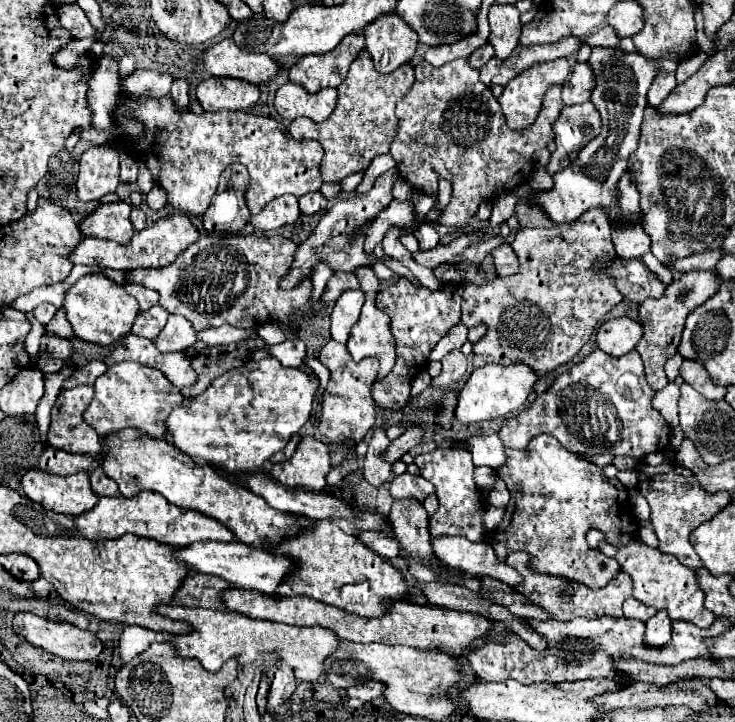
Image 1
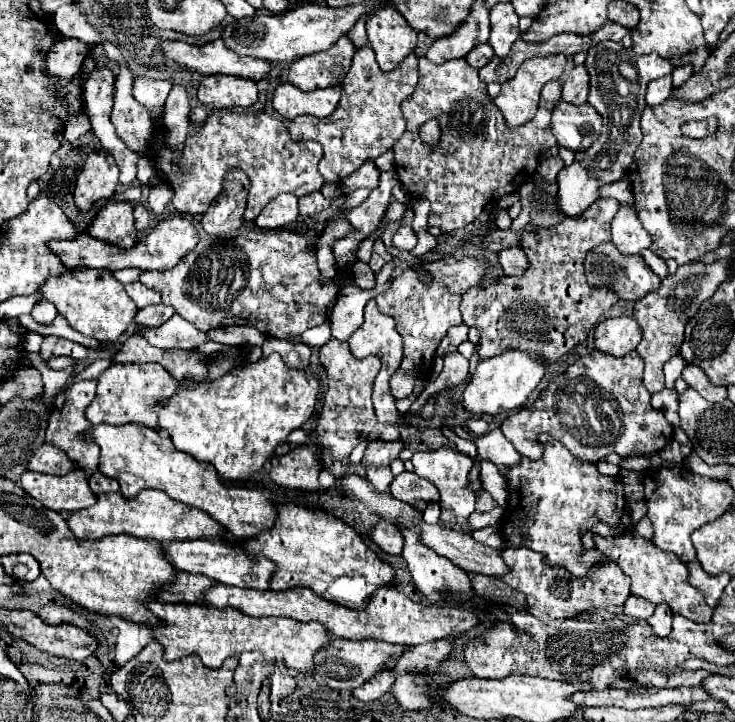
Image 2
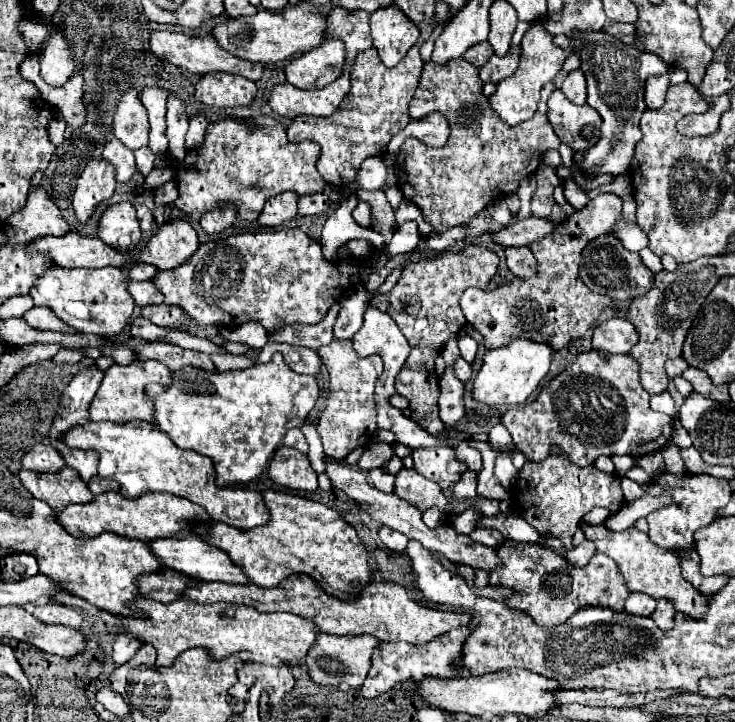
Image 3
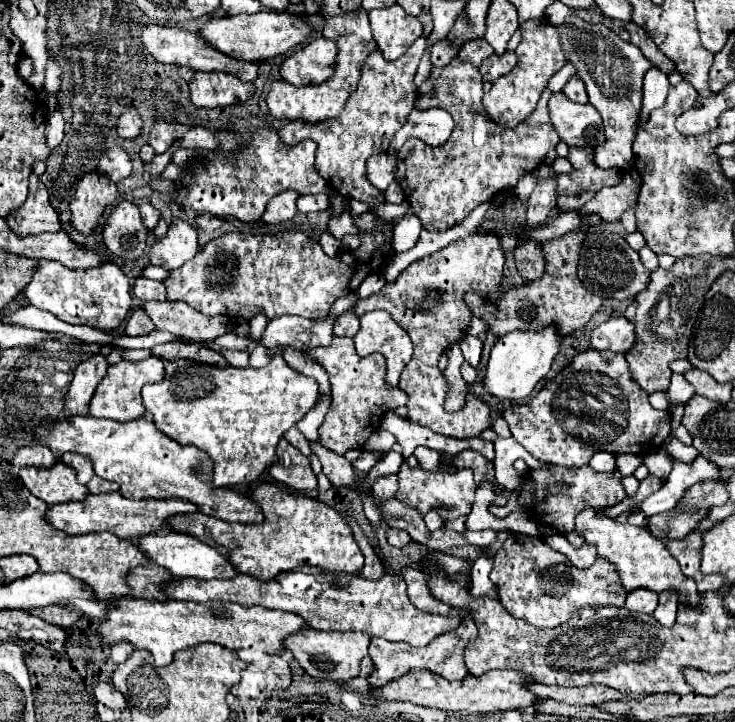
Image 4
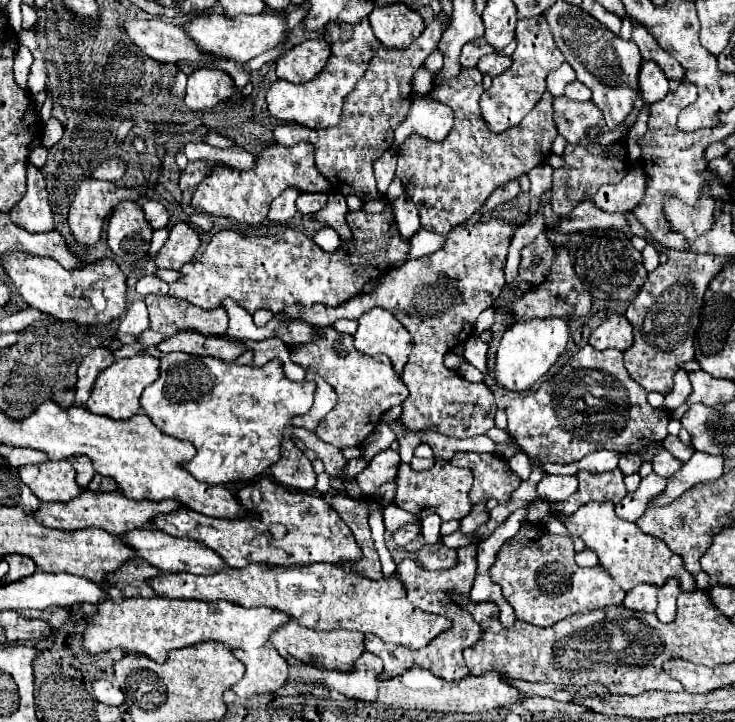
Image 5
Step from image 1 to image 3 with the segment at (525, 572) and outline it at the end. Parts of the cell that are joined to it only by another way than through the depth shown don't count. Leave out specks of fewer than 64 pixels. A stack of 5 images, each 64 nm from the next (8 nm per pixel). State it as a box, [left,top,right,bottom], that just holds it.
[490,540,630,626]

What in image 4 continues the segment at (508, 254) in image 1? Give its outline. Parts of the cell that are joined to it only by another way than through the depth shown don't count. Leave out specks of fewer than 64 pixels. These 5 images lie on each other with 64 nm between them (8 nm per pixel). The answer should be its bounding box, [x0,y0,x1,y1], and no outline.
[514,240,546,282]

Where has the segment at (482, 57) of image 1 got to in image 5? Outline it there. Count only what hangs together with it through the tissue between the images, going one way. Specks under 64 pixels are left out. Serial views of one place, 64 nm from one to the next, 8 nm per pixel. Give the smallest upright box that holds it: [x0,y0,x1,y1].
[460,40,494,68]

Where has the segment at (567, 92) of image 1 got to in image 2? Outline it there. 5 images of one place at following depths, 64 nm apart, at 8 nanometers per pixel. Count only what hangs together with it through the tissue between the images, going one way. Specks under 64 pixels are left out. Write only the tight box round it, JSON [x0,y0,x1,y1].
[562,66,588,104]

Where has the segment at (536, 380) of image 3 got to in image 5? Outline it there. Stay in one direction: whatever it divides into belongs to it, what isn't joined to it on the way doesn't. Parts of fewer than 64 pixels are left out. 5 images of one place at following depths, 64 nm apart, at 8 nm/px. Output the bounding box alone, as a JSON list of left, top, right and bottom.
[496,318,570,392]

